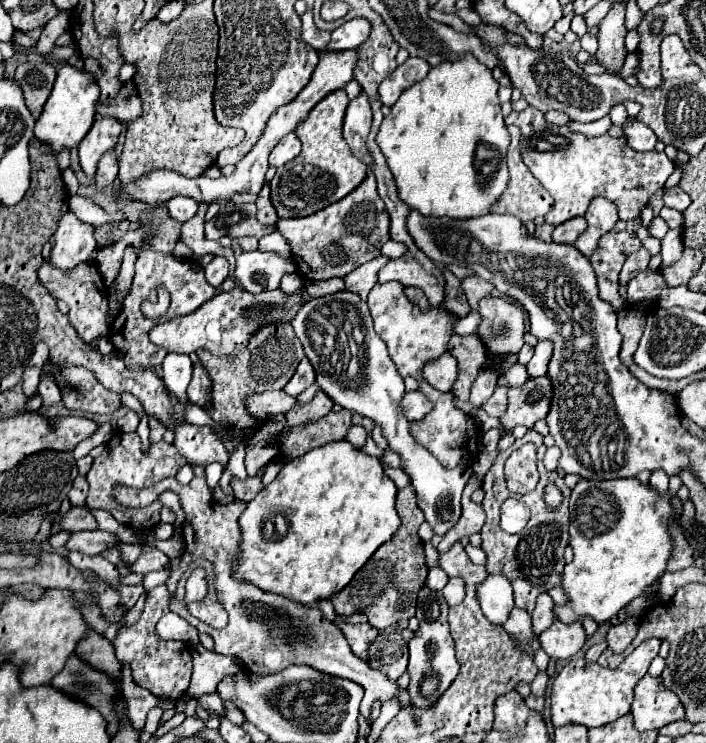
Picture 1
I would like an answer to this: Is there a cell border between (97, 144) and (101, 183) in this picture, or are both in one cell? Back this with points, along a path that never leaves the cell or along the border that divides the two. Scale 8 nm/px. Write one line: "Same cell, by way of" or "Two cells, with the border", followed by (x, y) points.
Two cells, with the border (95, 178), (97, 166), (100, 162), (100, 159), (106, 153), (108, 153), (109, 150), (114, 150)

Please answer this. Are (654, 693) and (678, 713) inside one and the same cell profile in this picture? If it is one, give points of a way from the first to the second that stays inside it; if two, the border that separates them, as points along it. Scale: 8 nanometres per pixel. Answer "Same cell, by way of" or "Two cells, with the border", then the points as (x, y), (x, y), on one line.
Same cell, by way of (649, 704), (655, 715)

